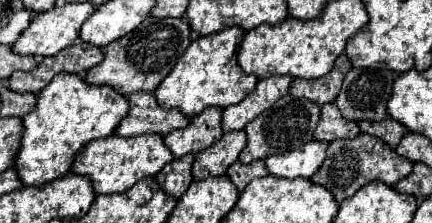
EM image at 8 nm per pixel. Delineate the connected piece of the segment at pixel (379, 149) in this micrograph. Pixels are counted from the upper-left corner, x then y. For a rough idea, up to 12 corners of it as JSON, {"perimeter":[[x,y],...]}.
{"perimeter":[[335,139],[313,183],[337,203],[369,181],[395,185],[413,163],[385,141]]}

